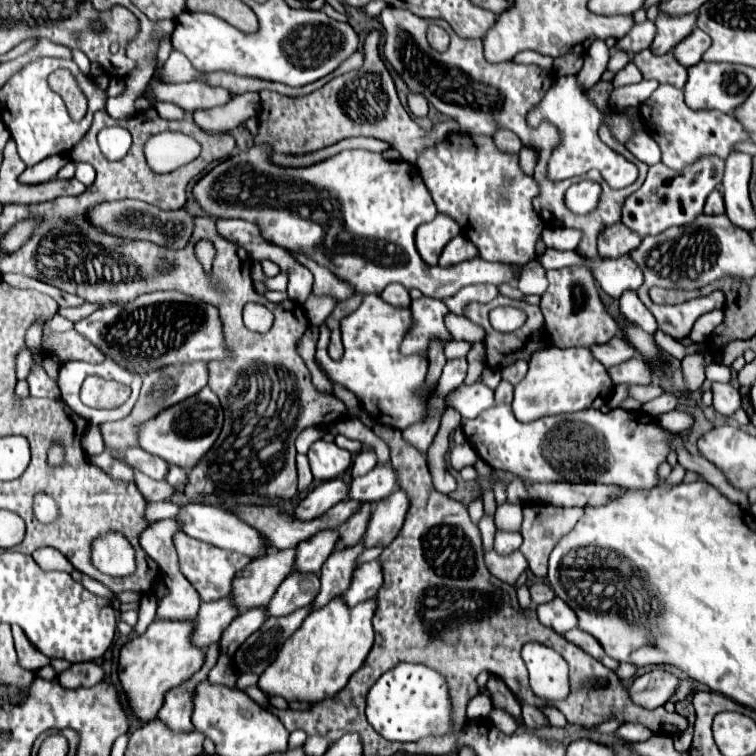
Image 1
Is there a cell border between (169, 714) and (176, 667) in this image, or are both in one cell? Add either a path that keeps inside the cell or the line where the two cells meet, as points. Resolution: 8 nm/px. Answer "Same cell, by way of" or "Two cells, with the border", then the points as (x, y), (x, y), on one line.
Two cells, with the border (157, 719), (157, 714), (163, 707), (167, 692), (177, 688), (177, 686), (181, 686), (183, 682), (192, 678), (195, 672), (200, 671), (204, 663)

